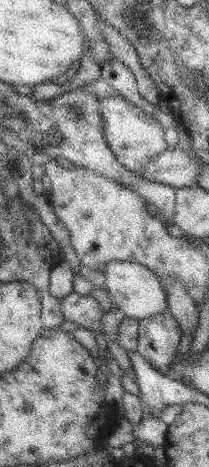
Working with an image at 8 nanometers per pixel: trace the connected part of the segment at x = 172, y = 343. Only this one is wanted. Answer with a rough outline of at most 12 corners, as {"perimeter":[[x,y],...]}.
{"perimeter":[[168,311],[140,321],[138,352],[161,373],[177,356],[179,323]]}

